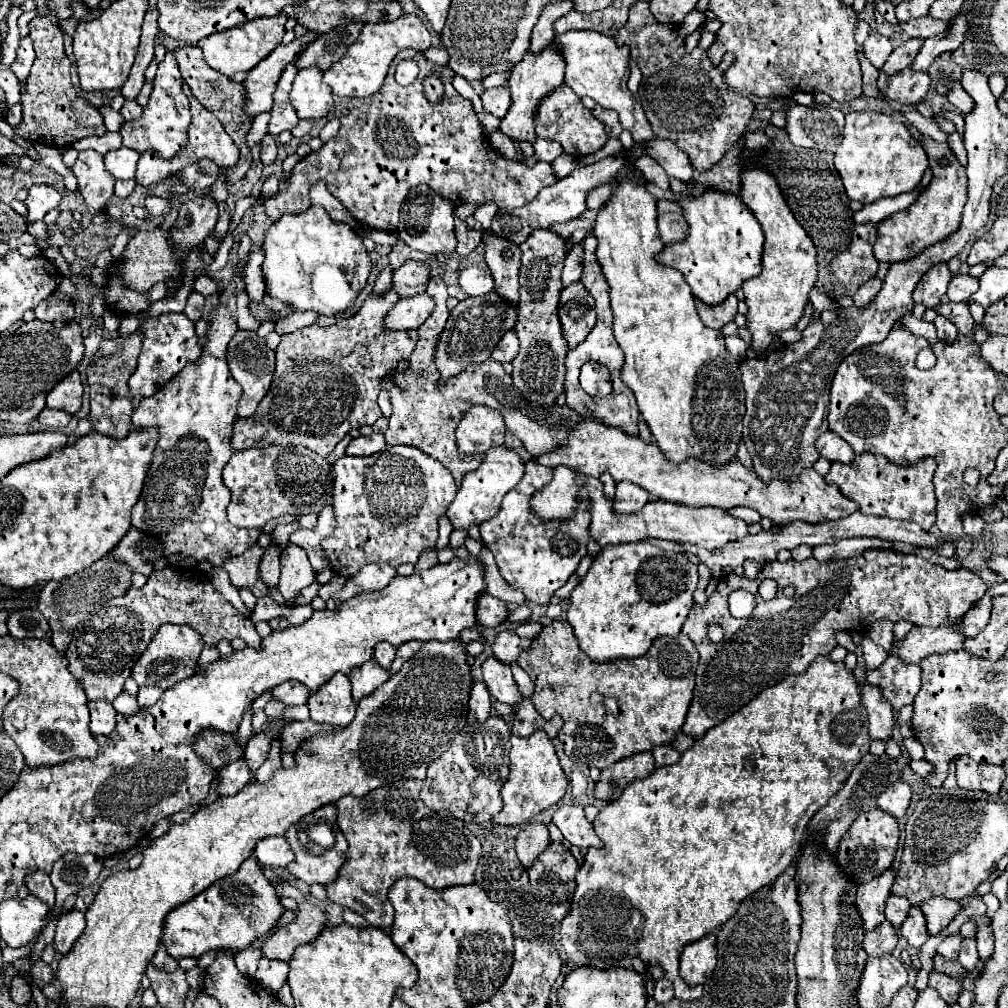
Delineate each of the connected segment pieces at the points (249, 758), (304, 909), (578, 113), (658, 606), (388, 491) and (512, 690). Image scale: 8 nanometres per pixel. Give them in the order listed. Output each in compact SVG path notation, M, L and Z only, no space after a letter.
M279 724L279 726L275 726L269 734L259 734L259 736L251 736L251 738L249 738L249 742L247 742L247 746L245 746L245 748L247 748L247 750L245 750L245 762L247 762L247 766L249 766L251 776L255 776L257 768L265 762L267 752L269 752L269 746L271 746L271 740L277 738L277 736L281 734L281 730L283 730L283 726Z
M279 878L271 884L275 886L279 896L295 898L299 902L299 908L297 908L297 916L295 916L293 922L289 922L287 926L281 926L273 936L269 936L265 940L263 956L273 958L273 960L289 962L297 946L301 946L305 942L311 942L323 930L323 926L327 922L327 916L325 916L323 910L309 904L305 900L305 896L295 886L285 882L283 878Z
M563 84L557 90L553 90L551 94L547 94L535 108L535 132L539 138L553 138L557 140L563 150L571 156L585 156L585 154L593 154L597 152L605 142L607 142L607 134L605 134L605 124L601 120L597 120L591 110L587 110L583 106L583 102L575 96L575 92Z
M631 542L631 544L617 544L617 546L607 546L603 548L589 572L583 576L583 580L579 582L579 586L571 592L571 602L569 602L569 608L567 608L567 620L569 624L573 626L573 632L575 632L575 638L579 642L579 648L593 660L593 662L611 662L611 660L619 660L619 658L637 658L641 654L645 654L651 646L651 642L657 638L657 636L677 636L687 620L687 612L693 608L693 592L697 588L697 564L689 562L683 554L677 554L677 552L665 552L665 550L659 550L655 546L651 546L649 542Z
M387 446L383 452L371 456L341 456L333 462L335 470L335 492L333 492L333 512L335 530L331 536L321 540L325 554L329 556L331 570L349 578L359 568L383 562L393 568L401 564L417 564L425 550L435 548L439 518L445 514L447 506L455 498L457 484L447 468L421 452L415 446Z
M491 656L481 664L481 670L483 670L483 680L495 700L511 706L515 706L521 700L509 664L501 664L495 656Z

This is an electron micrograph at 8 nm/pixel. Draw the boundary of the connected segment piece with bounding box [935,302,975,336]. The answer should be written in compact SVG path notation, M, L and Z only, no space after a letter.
M949 302L945 306L939 304L939 306L935 306L935 312L941 316L947 316L951 322L955 322L955 326L959 328L959 334L971 336L975 322L973 322L973 316L971 316L967 304L955 304L955 302Z

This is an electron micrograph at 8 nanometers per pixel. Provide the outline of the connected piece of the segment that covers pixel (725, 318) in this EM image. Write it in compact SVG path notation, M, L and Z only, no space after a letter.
M731 294L727 296L727 300L723 300L721 304L715 304L715 306L709 306L709 304L701 304L701 300L695 300L695 306L697 306L697 312L701 316L701 322L709 328L721 328L723 324L731 322L733 316L737 314L737 296Z

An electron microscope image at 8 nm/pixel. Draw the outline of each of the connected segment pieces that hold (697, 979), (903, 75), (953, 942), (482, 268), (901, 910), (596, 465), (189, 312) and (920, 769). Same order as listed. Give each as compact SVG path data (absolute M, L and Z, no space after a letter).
M715 934L705 936L703 940L691 942L683 948L679 960L679 974L687 986L705 984L717 964L717 950L715 950Z
M905 68L903 72L897 72L895 76L885 76L881 72L877 80L877 88L885 98L893 102L917 106L919 102L925 100L929 92L929 82L931 82L929 74L911 72L911 68Z
M959 934L947 936L947 938L937 946L937 954L941 954L941 956L947 958L947 960L957 960L957 952L959 952L961 940L963 940L963 938L961 938Z
M483 260L481 262L471 262L465 268L459 268L457 274L459 274L457 276L459 288L469 296L483 296L483 294L493 290L491 272L489 272L489 268Z
M891 894L891 896L887 898L885 916L887 916L887 920L889 920L895 928L899 928L899 924L903 924L905 918L907 918L909 908L911 908L909 900L905 900L903 896L895 896L895 894Z
M581 420L575 428L569 430L567 442L555 450L537 456L545 466L569 466L577 468L587 476L599 478L603 472L609 472L617 482L629 480L641 486L647 492L653 492L657 498L667 502L677 502L685 506L747 506L757 510L761 516L773 520L773 524L787 524L793 520L803 520L817 524L823 520L839 520L859 510L859 506L841 494L835 484L827 484L813 468L803 470L799 476L789 482L773 480L763 484L759 476L747 470L737 458L727 464L727 468L711 468L709 464L699 464L699 460L687 460L679 466L671 464L657 444L645 444L639 436L629 436L617 428L607 428L595 420Z
M191 290L183 314L185 314L189 320L195 322L195 320L201 318L201 314L203 314L203 306L205 306L205 298L203 298L203 294L199 294L197 290Z
M923 758L923 760L911 760L911 768L913 768L913 772L917 772L921 778L927 778L935 768Z

